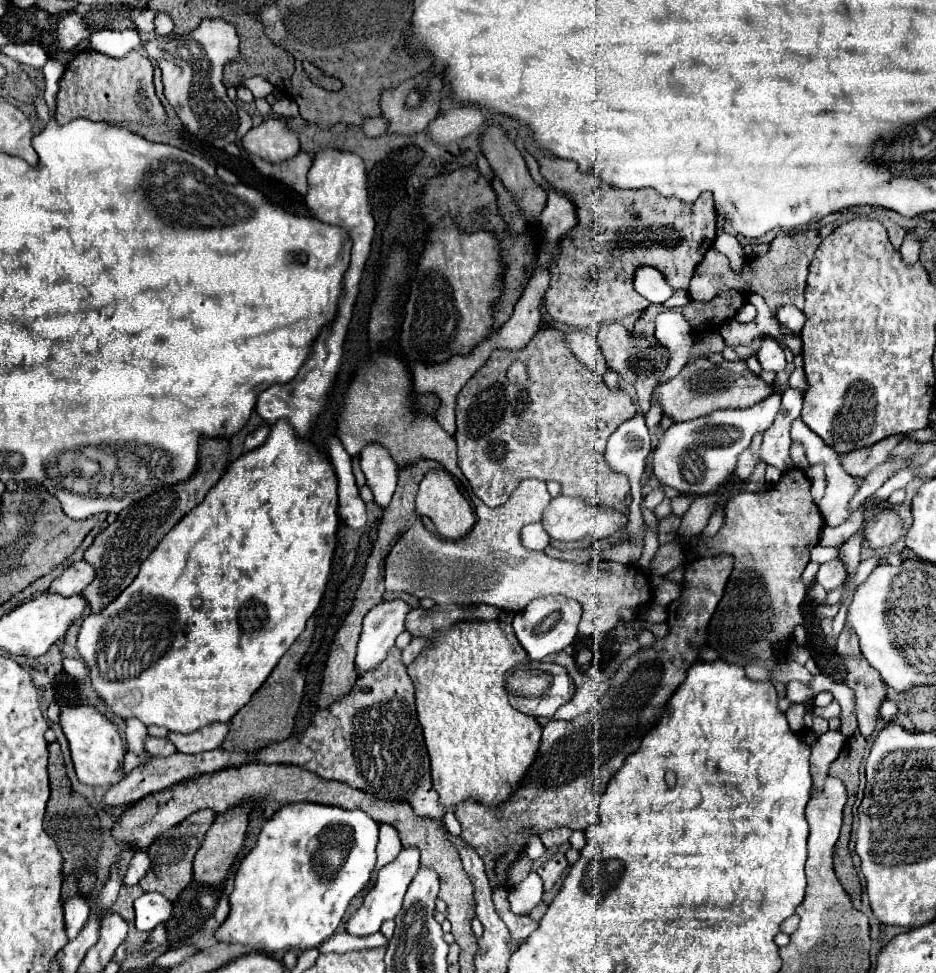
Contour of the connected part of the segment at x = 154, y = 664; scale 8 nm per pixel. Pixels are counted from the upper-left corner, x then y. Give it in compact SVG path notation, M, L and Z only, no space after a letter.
M284 420L272 424L266 442L260 448L236 458L222 474L222 478L216 482L216 486L212 486L212 492L208 492L204 502L198 504L192 512L188 512L188 516L184 516L184 520L180 520L180 524L176 524L176 528L172 528L172 532L164 536L164 540L140 566L136 580L108 608L104 608L104 612L90 612L88 616L84 616L76 648L84 660L94 658L92 660L94 666L88 666L90 682L96 694L106 702L108 710L124 722L130 718L138 718L144 726L164 726L170 732L182 732L182 734L196 732L212 722L228 722L262 686L262 682L268 678L278 660L304 632L308 618L318 610L330 578L332 554L338 544L336 510L338 510L338 480L336 470L332 468L328 456L326 454L320 456L318 448L310 440L296 436L296 430Z

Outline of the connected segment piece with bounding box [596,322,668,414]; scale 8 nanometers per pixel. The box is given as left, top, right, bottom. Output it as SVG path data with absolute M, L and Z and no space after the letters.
M620 322L600 326L600 330L596 332L596 338L598 338L600 348L604 350L608 368L612 368L614 372L622 374L626 382L634 384L636 396L638 396L638 406L640 406L642 414L646 414L648 408L650 408L650 396L652 396L652 390L654 390L654 386L656 386L658 374L664 372L664 368L668 366L668 362L662 360L662 356L654 350L654 342L648 342L648 340L644 340L644 338L632 336Z

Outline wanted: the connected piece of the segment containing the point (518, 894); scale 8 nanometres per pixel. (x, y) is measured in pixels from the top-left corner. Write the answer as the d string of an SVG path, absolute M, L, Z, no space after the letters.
M530 872L520 884L510 888L510 910L514 914L530 914L530 910L542 900L542 880L536 872Z

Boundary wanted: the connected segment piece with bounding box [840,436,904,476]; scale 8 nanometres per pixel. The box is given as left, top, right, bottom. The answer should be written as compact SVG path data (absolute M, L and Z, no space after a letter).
M888 436L880 442L876 442L872 448L860 448L858 452L848 452L842 454L842 466L848 474L852 476L866 476L868 472L872 472L876 466L880 466L882 462L888 460L892 448L902 442L904 436Z

